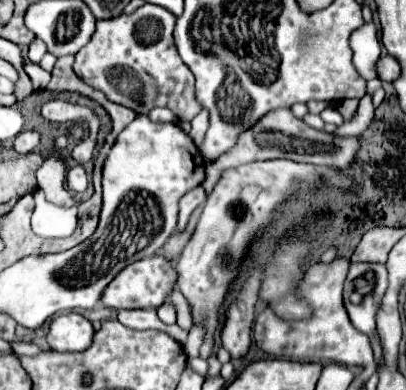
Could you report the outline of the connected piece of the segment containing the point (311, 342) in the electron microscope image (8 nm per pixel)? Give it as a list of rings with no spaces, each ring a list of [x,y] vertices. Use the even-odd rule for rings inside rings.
[[[335,257],[331,263],[315,263],[307,269],[303,283],[299,287],[301,297],[305,297],[313,309],[313,317],[309,321],[277,321],[271,309],[263,309],[253,325],[253,341],[265,353],[279,357],[279,359],[293,359],[293,361],[337,361],[349,367],[363,367],[375,369],[371,343],[361,331],[353,327],[349,315],[343,305],[343,283],[349,271],[351,259],[349,257]]]

